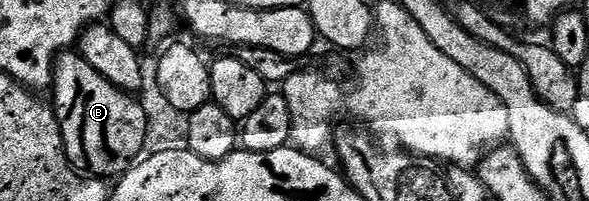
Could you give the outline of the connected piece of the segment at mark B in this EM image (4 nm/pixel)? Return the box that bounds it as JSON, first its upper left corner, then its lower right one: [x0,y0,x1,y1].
[51,51,149,179]

